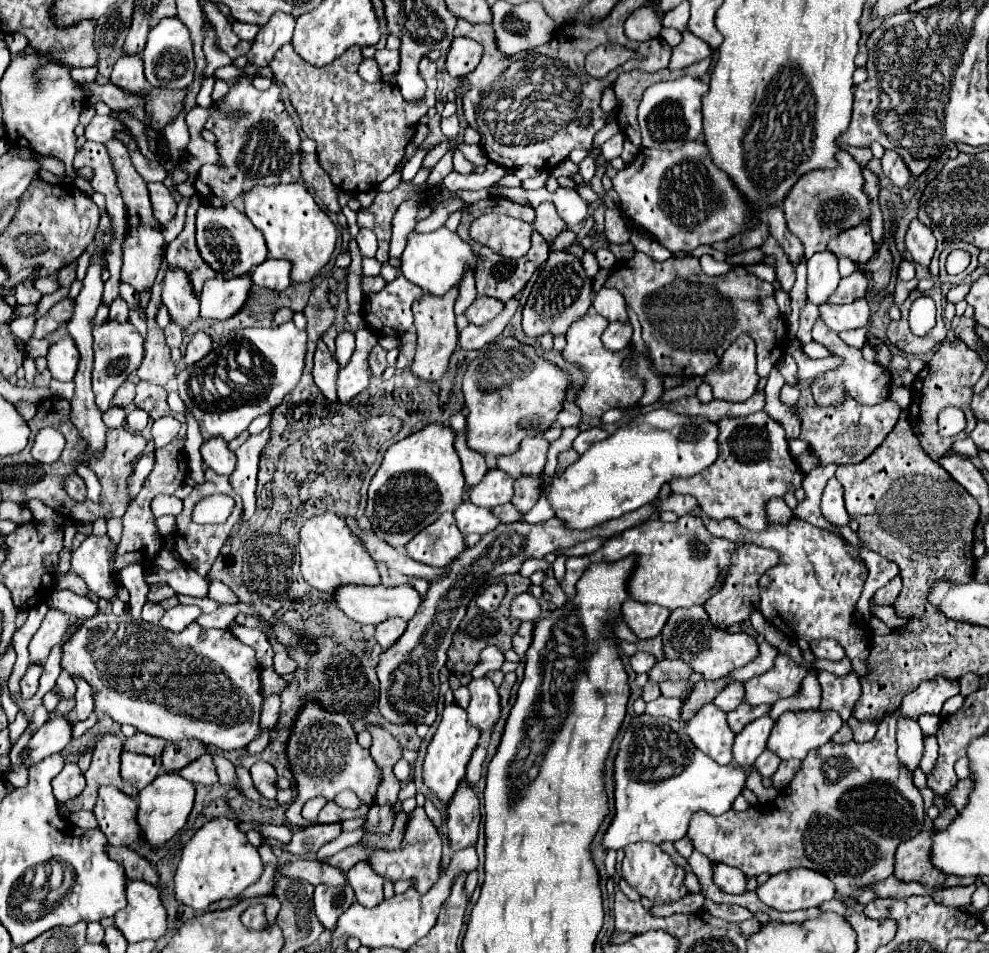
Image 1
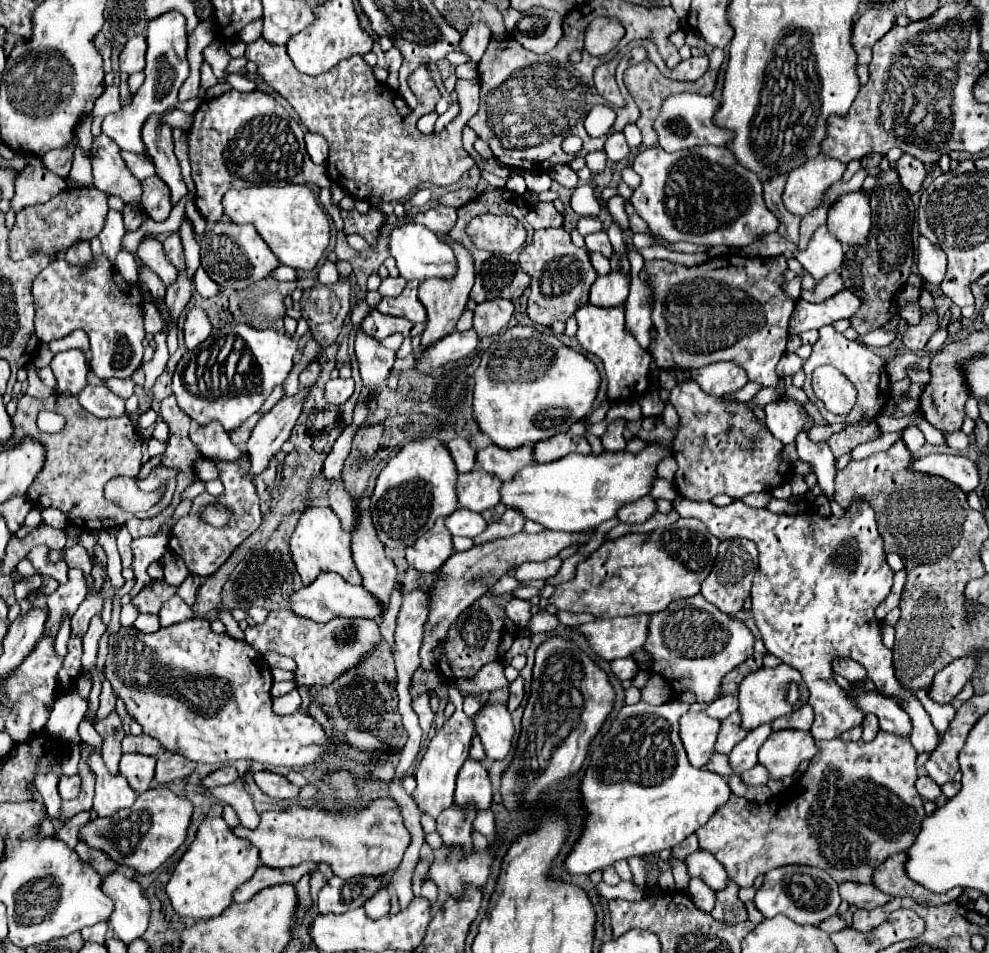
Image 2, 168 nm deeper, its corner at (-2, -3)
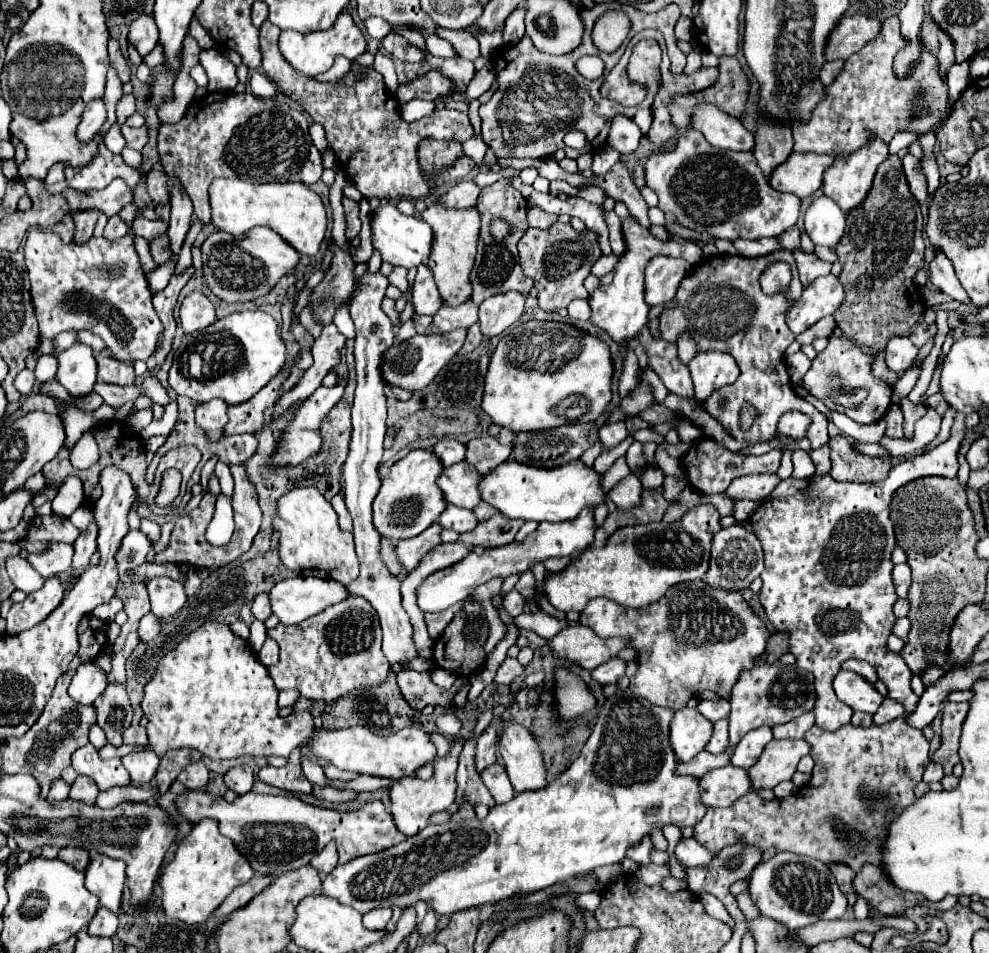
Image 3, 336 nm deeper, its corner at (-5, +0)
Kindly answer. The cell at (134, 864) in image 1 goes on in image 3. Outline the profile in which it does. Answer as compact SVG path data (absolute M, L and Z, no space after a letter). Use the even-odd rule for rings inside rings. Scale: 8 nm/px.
M65 847L65 849L61 849L59 859L63 859L65 863L73 865L73 867L79 869L79 871L85 871L85 867L89 865L91 855L89 855L89 851L85 851L85 849L81 849L81 847Z

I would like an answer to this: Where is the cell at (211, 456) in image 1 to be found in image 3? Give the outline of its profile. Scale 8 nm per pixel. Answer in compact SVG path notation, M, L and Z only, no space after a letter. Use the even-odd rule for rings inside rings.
M211 399L207 403L197 405L195 409L195 421L197 427L205 431L205 437L211 441L221 441L225 437L223 429L227 425L227 407L221 399Z

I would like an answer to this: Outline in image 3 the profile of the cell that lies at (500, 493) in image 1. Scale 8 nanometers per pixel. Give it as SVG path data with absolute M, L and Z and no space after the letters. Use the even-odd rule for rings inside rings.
M463 461L453 467L445 467L445 471L437 483L443 489L445 499L451 505L475 509L477 505L459 505L459 503L479 503L481 501L479 481L481 481L481 475L477 471L473 471L473 467L469 467L469 463Z

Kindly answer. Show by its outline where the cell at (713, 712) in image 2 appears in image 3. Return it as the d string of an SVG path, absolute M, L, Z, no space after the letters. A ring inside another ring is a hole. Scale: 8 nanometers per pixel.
M717 699L717 701L699 701L697 711L707 717L709 721L719 721L729 717L729 701L727 699Z

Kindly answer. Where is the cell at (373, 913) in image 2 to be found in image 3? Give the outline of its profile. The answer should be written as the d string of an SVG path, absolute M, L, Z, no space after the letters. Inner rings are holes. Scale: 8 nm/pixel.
M377 907L369 913L363 915L363 925L367 929L385 929L387 927L387 921L391 919L391 909L389 907Z

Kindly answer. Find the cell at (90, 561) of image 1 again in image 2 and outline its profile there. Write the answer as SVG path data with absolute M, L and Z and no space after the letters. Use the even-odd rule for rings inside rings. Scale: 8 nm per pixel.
M76 544L68 550L62 552L62 560L68 564L68 568L80 568L84 574L86 574L86 580L88 580L88 588L90 588L90 566L94 564L92 558L86 554L86 550Z

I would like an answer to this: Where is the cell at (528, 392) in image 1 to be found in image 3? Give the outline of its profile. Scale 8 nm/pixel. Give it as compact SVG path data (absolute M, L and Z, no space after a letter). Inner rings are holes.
M525 321L511 327L497 343L485 375L481 407L495 425L507 427L513 433L543 431L549 427L561 427L565 423L589 423L603 415L611 401L611 375L613 367L609 349L597 337L587 335L569 323Z

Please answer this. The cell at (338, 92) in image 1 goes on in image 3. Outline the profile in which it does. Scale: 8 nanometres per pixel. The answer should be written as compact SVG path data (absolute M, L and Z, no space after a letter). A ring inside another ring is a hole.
M269 21L261 25L259 43L263 55L261 67L265 75L271 81L275 81L275 85L287 97L299 103L315 123L325 127L329 147L337 153L339 169L345 173L347 179L353 181L353 185L363 193L363 197L417 201L435 187L445 187L451 181L463 179L475 167L473 159L463 155L455 159L453 165L441 167L433 183L425 179L425 173L419 167L419 143L423 139L458 140L459 143L463 143L473 136L473 125L469 123L467 113L445 107L441 111L435 111L431 117L407 123L399 113L399 103L395 95L387 91L381 73L377 73L371 67L365 67L369 75L365 79L357 79L353 87L345 87L345 83L321 83L313 77L293 71L293 67L285 63L285 57L277 47L279 33L281 29L271 25Z

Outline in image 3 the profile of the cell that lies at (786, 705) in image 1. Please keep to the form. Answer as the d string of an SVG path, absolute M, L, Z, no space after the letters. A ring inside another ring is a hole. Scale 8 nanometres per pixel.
M813 711L793 719L793 723L783 723L781 727L773 727L773 737L775 739L801 739L809 727L815 725L815 715Z

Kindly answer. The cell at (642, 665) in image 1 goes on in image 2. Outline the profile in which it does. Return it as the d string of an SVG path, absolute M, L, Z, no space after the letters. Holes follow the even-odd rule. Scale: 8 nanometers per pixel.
M628 656L628 658L622 658L622 660L614 660L612 664L610 664L610 670L612 670L612 674L618 678L618 680L632 680L634 676L636 676L636 672L638 672L638 666L636 666L636 662Z

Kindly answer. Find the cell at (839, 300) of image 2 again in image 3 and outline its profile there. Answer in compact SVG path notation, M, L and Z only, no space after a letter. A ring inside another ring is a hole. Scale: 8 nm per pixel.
M837 275L815 279L813 285L803 289L799 303L787 313L787 325L793 335L801 335L805 329L815 325L819 319L833 315L845 301L845 291Z

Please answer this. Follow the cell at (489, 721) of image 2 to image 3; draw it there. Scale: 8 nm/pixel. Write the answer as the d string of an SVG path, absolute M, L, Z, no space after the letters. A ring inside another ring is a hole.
M509 723L499 731L499 753L515 791L535 791L547 785L539 745L521 723Z

